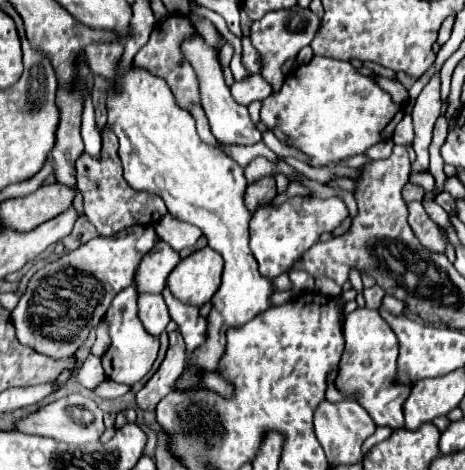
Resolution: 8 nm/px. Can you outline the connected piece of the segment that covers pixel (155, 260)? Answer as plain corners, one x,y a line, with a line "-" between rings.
166,242
156,244
150,254
142,258
142,264
138,266
136,280
138,280
138,294
140,292
154,292
160,294
166,286
168,274
174,270
174,266
180,262
178,252
174,252

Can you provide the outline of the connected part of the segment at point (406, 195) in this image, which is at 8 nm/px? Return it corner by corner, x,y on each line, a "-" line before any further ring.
408,182
408,184
404,186
404,190
402,190
402,198
404,198
406,202
412,202
412,200
422,200
422,198
424,198
424,190
422,190
420,186
416,186
416,184

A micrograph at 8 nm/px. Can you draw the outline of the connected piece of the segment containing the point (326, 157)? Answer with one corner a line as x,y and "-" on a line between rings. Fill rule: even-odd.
314,56
308,64
298,66
284,80
278,92
262,100
260,120
270,128
280,128
288,136
288,144
312,156
310,166
344,160
362,154
372,144
388,140
404,110
376,82
356,72
350,62

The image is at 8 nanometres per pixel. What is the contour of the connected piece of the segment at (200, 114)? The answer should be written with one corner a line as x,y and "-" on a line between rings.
162,20
162,22
158,22
156,28
151,32
148,44
142,46
142,50
134,56
134,64
138,64
138,66
146,68
148,72
164,78
168,82
168,86
172,88
172,92
176,96
176,102
194,116
200,138
206,144
218,144
218,140
214,140
214,134
210,132
206,114
204,114
200,98
198,98
198,82
196,82
196,76
194,76
194,70
190,68
190,64
180,54
180,40
184,36
188,36
190,32
192,32
192,28
190,28
190,24
186,20

